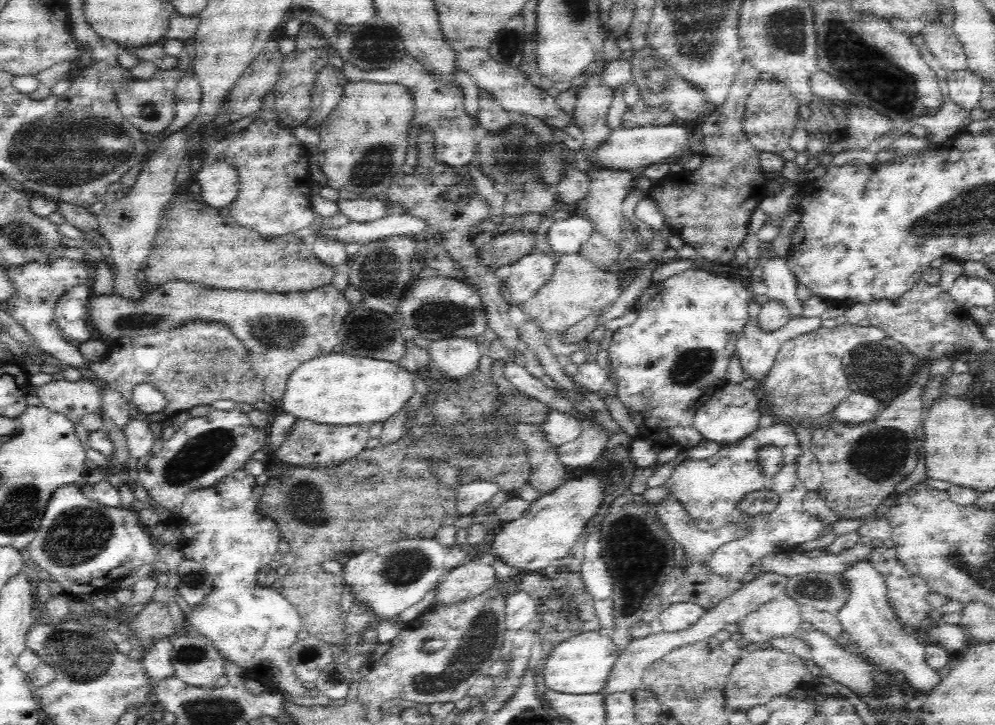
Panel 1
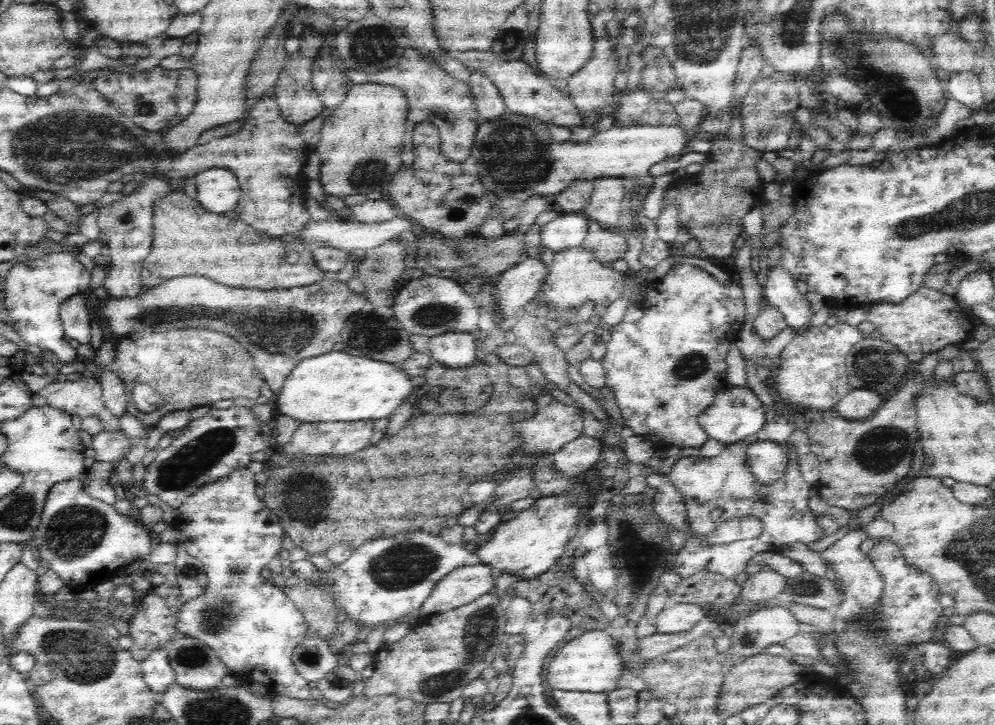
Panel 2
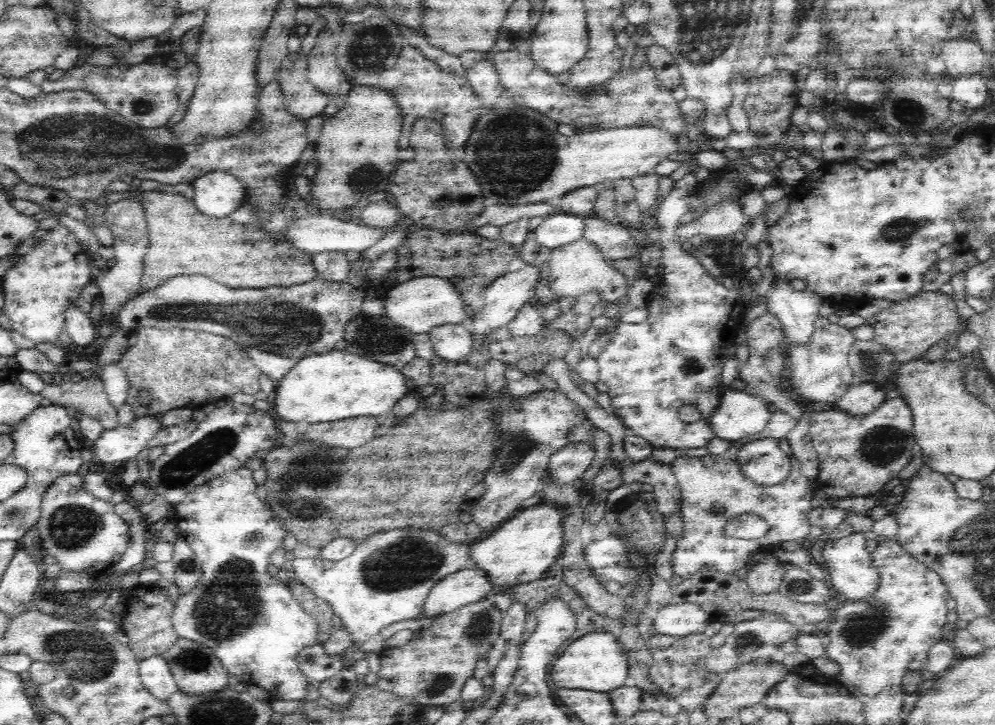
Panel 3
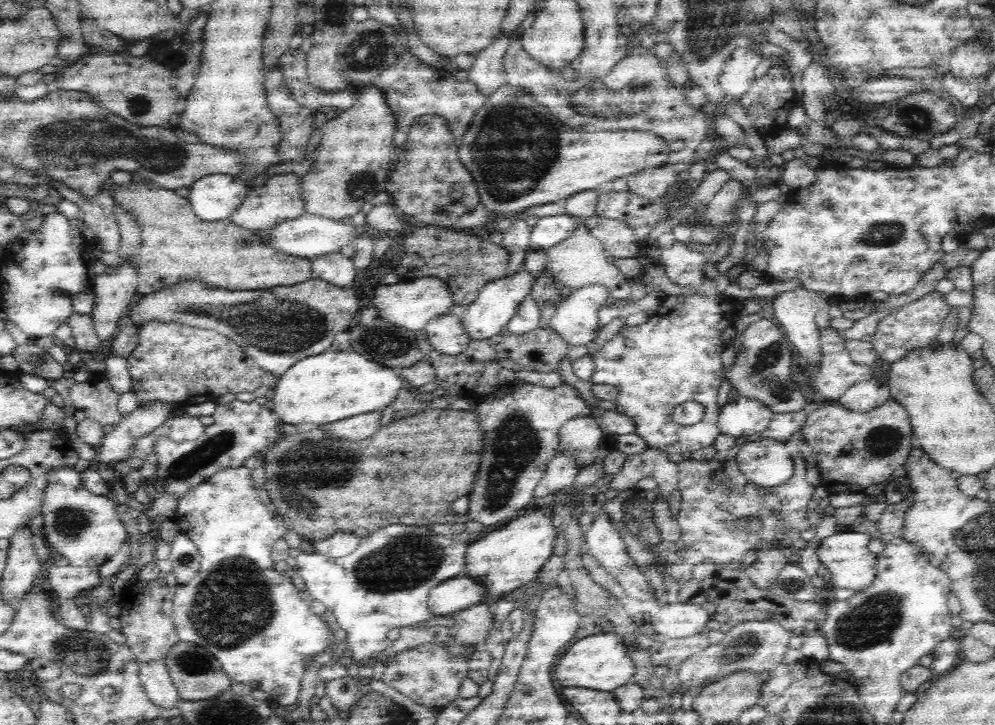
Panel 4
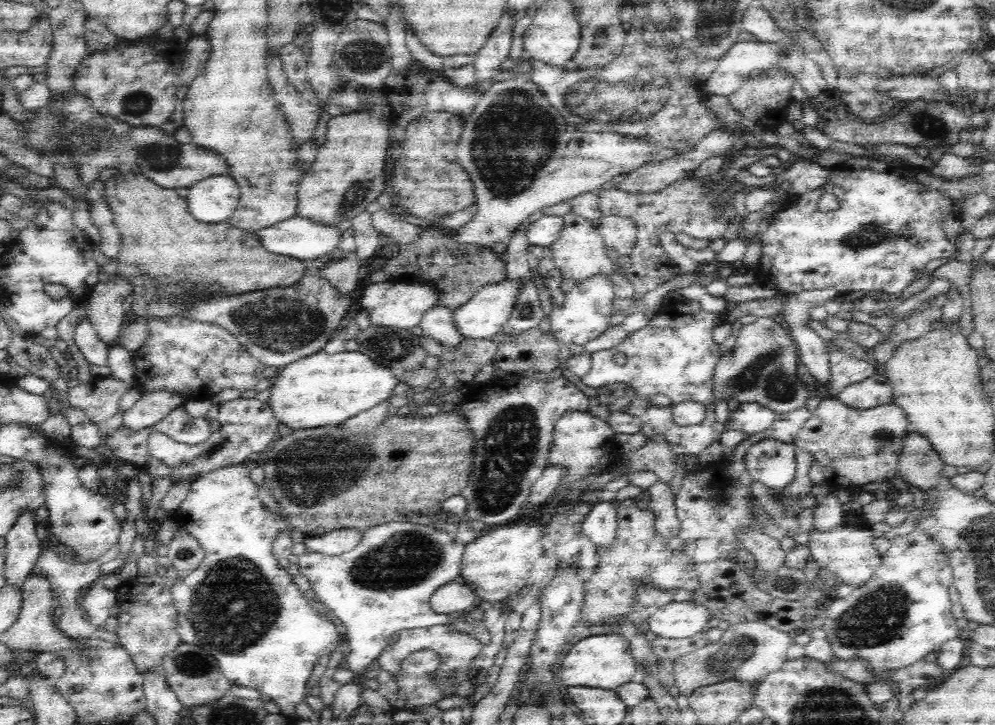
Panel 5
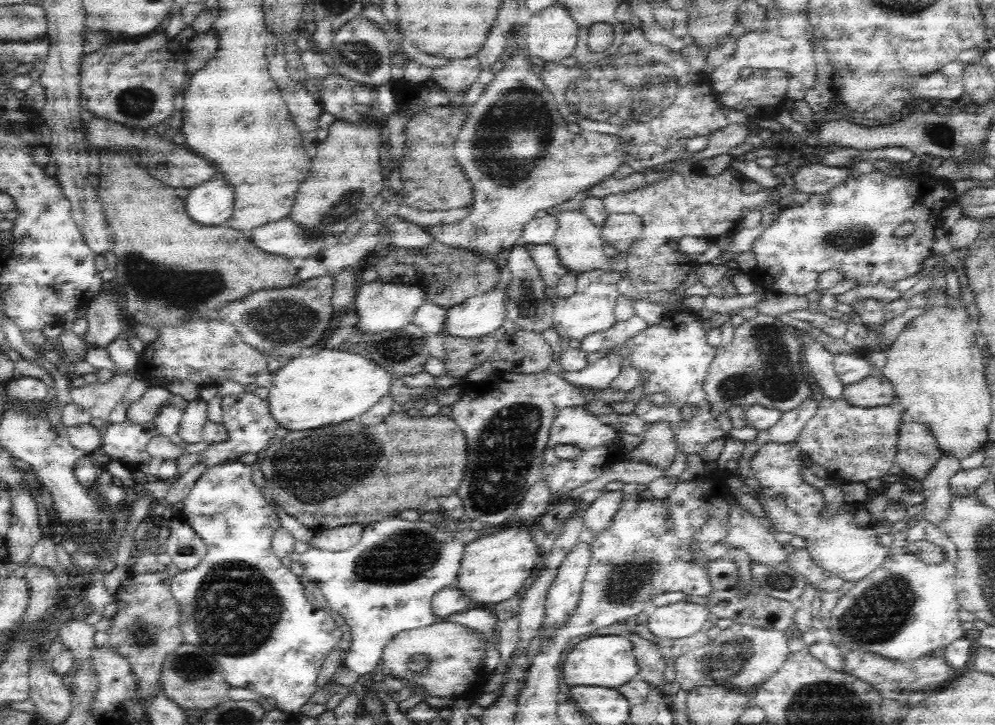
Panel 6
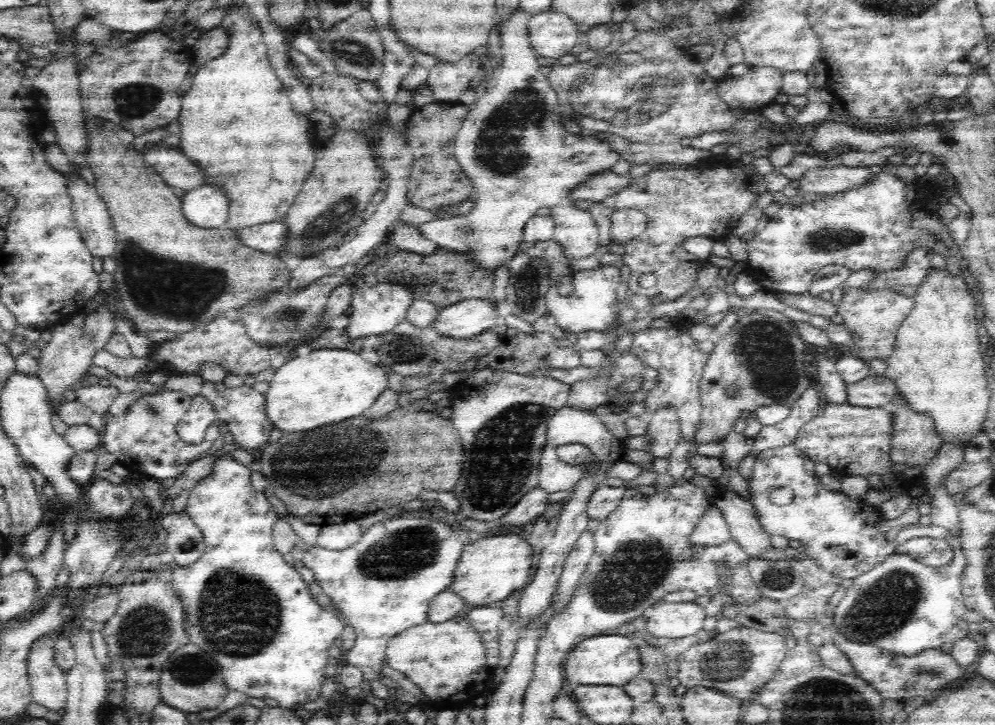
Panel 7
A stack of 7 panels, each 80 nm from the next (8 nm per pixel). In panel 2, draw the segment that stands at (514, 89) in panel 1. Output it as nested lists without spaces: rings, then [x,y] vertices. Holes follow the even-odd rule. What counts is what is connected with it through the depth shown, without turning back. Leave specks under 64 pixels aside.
[[[468,50],[466,52],[453,52],[452,57],[459,60],[470,72],[482,71],[485,78],[492,82],[498,90],[501,100],[504,101],[508,112],[522,115],[541,121],[545,125],[555,124],[570,128],[582,125],[582,114],[576,109],[572,99],[566,91],[557,90],[551,80],[536,73],[528,63],[522,59],[503,59],[494,51]]]

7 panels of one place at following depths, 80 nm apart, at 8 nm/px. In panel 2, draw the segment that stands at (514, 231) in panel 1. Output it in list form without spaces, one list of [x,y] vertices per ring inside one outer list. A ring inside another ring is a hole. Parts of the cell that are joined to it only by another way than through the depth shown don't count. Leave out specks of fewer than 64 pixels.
[[[420,230],[418,236],[420,236],[420,240],[416,240],[416,244],[418,244],[416,268],[424,270],[427,275],[436,275],[456,281],[465,292],[472,295],[476,295],[480,291],[480,284],[484,280],[500,276],[508,268],[518,264],[522,254],[525,254],[524,235],[505,234],[500,238],[482,240],[475,235],[459,244],[459,253],[449,244],[450,242],[445,241],[440,233]],[[420,233],[424,233],[424,236],[420,236]]]

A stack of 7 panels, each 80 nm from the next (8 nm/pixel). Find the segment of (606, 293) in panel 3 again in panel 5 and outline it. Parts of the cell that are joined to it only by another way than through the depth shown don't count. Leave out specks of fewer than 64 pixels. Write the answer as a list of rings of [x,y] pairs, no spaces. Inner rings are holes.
[[[572,212],[563,216],[564,232],[560,234],[560,238],[552,243],[550,254],[552,255],[552,264],[562,275],[562,280],[572,280],[575,286],[584,284],[588,279],[596,275],[606,277],[610,284],[614,287],[614,296],[619,299],[632,299],[637,296],[634,285],[626,278],[623,271],[620,270],[618,264],[610,261],[606,255],[606,247],[604,246],[601,235],[594,229],[592,223],[582,216],[578,216]]]

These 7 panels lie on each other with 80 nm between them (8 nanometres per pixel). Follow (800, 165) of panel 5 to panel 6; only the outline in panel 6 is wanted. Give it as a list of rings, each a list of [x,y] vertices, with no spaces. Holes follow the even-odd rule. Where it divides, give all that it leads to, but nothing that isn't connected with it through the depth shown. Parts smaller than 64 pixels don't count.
[[[805,163],[792,172],[794,192],[802,194],[828,194],[836,184],[852,174],[850,167],[830,168],[818,163]]]

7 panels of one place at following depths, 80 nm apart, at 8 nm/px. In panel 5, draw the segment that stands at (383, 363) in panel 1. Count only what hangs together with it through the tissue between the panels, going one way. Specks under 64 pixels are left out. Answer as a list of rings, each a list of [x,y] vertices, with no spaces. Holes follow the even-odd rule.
[[[318,351],[312,356],[298,359],[282,369],[271,388],[269,407],[274,417],[289,428],[318,428],[350,421],[358,412],[366,412],[381,402],[386,402],[394,394],[400,381],[378,366],[370,357],[360,352],[338,352],[326,354]]]

